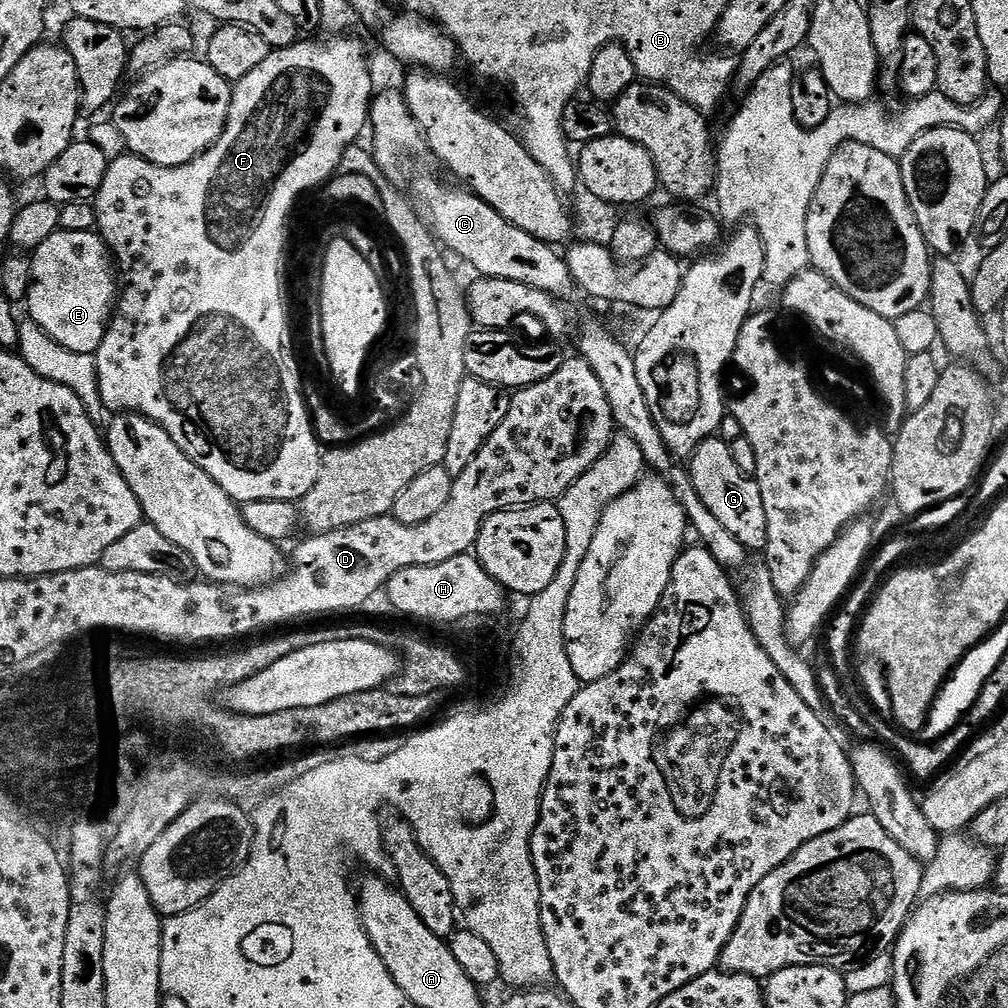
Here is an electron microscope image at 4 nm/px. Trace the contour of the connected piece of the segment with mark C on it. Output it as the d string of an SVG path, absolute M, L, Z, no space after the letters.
M420 176L412 184L411 195L428 227L443 247L454 250L456 257L463 263L465 260L470 267L477 268L481 277L522 282L526 286L534 286L534 290L549 292L557 298L568 298L572 290L574 292L568 261L561 253L560 256L556 253L559 251L553 245L506 222L498 210L478 198L475 192L455 187L443 184L436 176Z

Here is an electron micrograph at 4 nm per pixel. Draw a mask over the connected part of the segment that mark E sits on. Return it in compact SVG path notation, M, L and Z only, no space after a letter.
M57 230L42 246L34 249L30 256L32 262L32 281L26 297L27 315L54 342L66 346L66 350L74 350L78 354L91 356L102 346L104 331L108 329L108 321L112 318L114 305L118 299L118 276L114 271L112 253L104 244L104 239L95 231L66 232Z

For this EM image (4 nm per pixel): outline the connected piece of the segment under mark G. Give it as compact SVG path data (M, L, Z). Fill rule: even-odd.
M719 435L709 436L692 451L686 467L692 476L694 490L698 490L698 498L706 502L710 514L742 542L742 546L749 550L767 549L768 527L766 526L766 506L762 506L762 494L760 486L755 479L742 470L734 462L731 443L726 439L720 440Z

